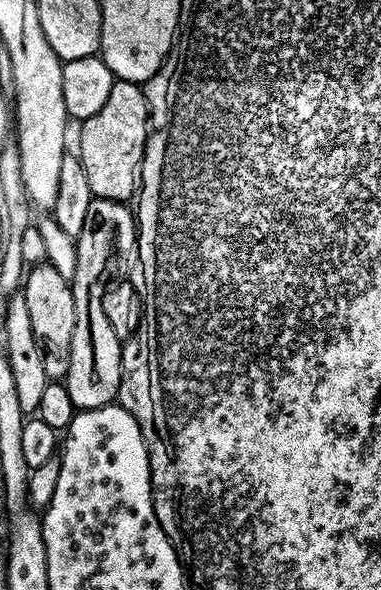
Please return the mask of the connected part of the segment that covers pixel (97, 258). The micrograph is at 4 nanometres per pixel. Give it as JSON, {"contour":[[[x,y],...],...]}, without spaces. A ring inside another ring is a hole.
{"contour":[[[92,198],[89,205],[89,213],[85,213],[85,225],[81,225],[81,233],[75,238],[75,249],[77,259],[77,269],[73,273],[73,277],[69,280],[71,284],[71,292],[73,293],[73,305],[75,306],[75,324],[73,325],[73,343],[71,352],[69,353],[69,369],[65,376],[67,384],[67,392],[69,393],[69,401],[73,401],[73,405],[80,411],[88,411],[89,409],[97,409],[104,407],[107,403],[116,402],[115,394],[119,391],[119,382],[123,379],[123,347],[124,344],[117,337],[117,333],[113,333],[113,325],[109,325],[108,319],[105,318],[105,309],[101,309],[101,297],[105,290],[105,282],[103,283],[103,275],[119,275],[115,277],[123,277],[127,270],[136,266],[139,257],[139,240],[137,238],[137,224],[135,221],[135,212],[126,202],[118,203],[112,199],[97,199]]]}

